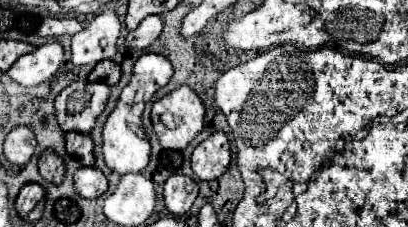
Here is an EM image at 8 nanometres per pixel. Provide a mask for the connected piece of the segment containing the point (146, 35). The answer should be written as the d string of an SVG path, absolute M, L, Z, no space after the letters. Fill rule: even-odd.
M147 16L143 20L143 24L129 32L125 38L125 46L127 48L137 48L137 50L145 50L147 46L151 46L163 32L163 20L161 16Z

